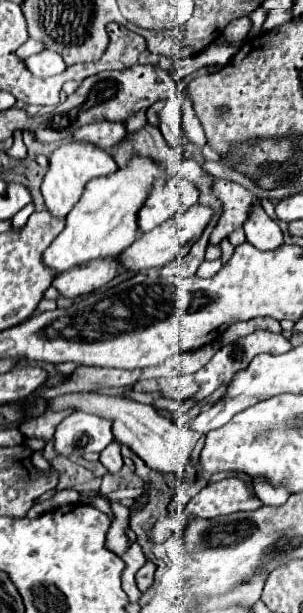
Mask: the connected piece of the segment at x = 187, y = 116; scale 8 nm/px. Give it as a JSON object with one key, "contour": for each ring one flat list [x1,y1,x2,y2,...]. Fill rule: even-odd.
{"contour":[[186,97,184,105,182,105,182,129,184,129,184,135,188,137,188,141,194,141,198,147,204,147,206,137,204,137,204,131,202,131,198,117,194,115,190,97]]}

